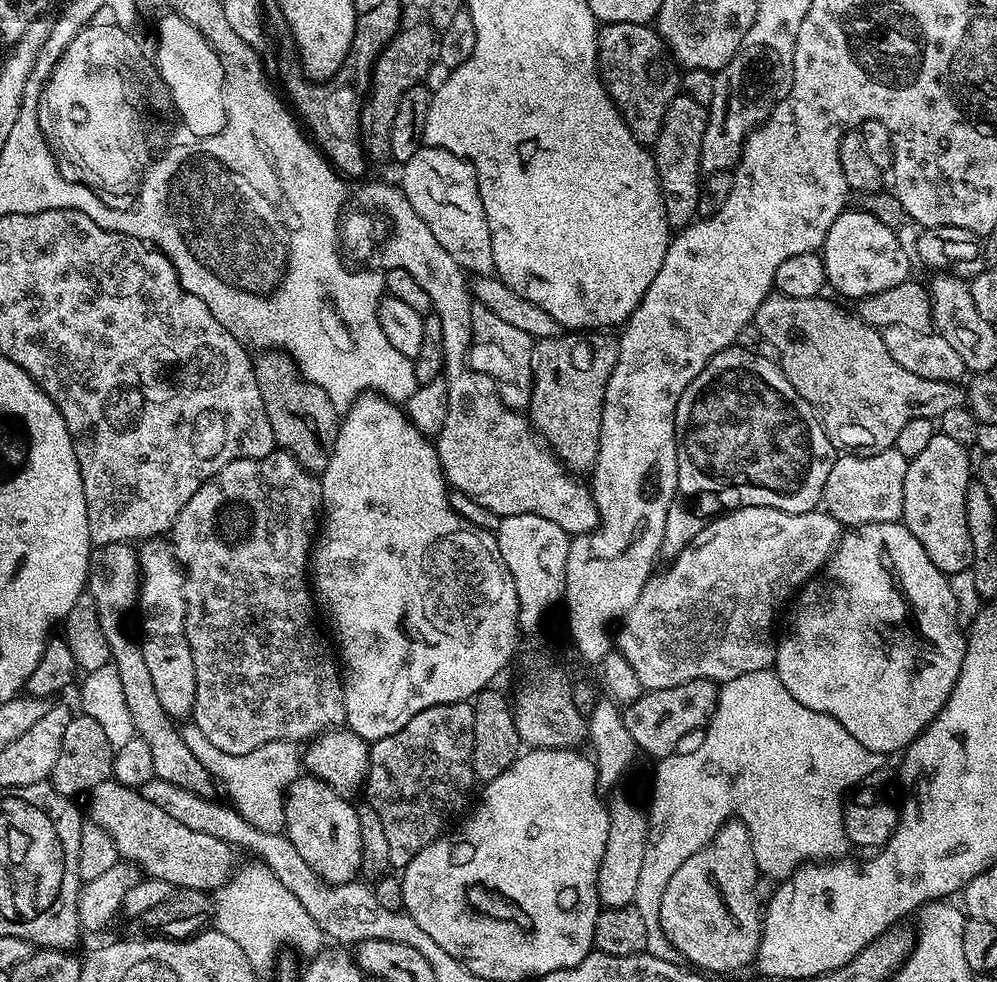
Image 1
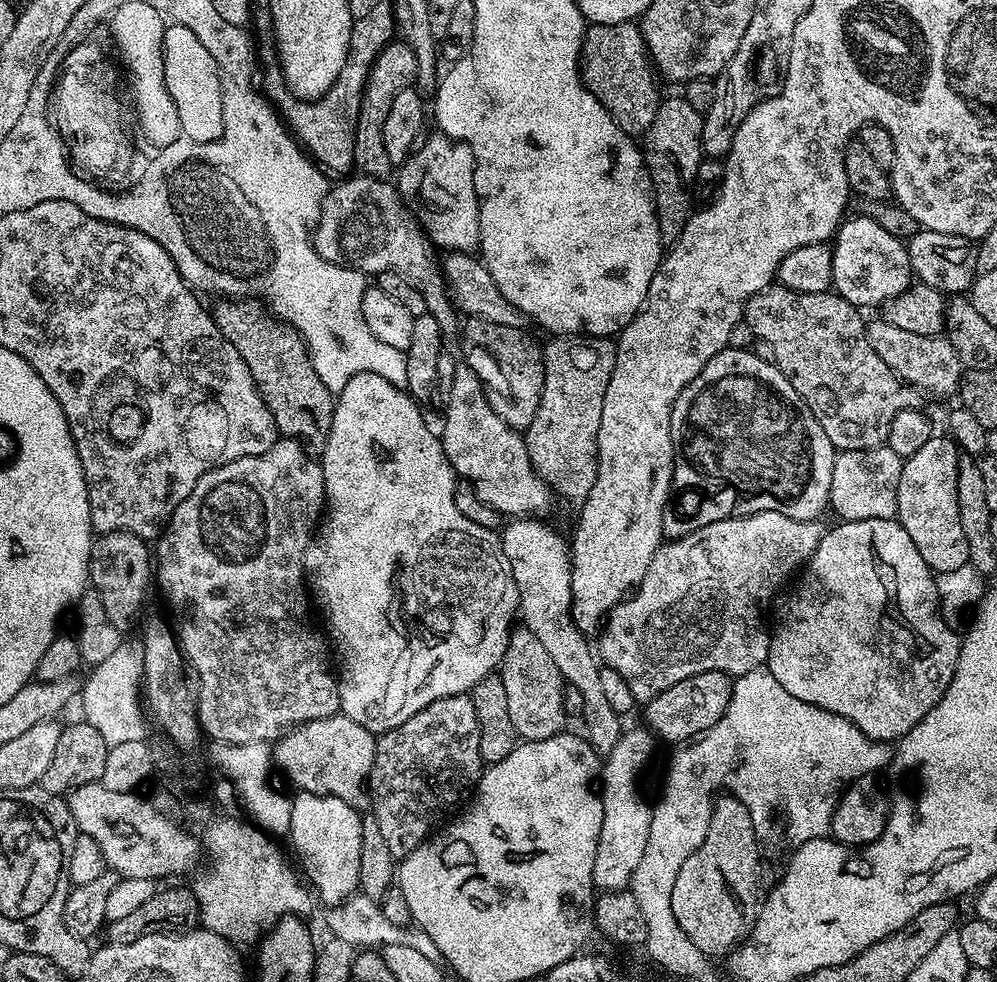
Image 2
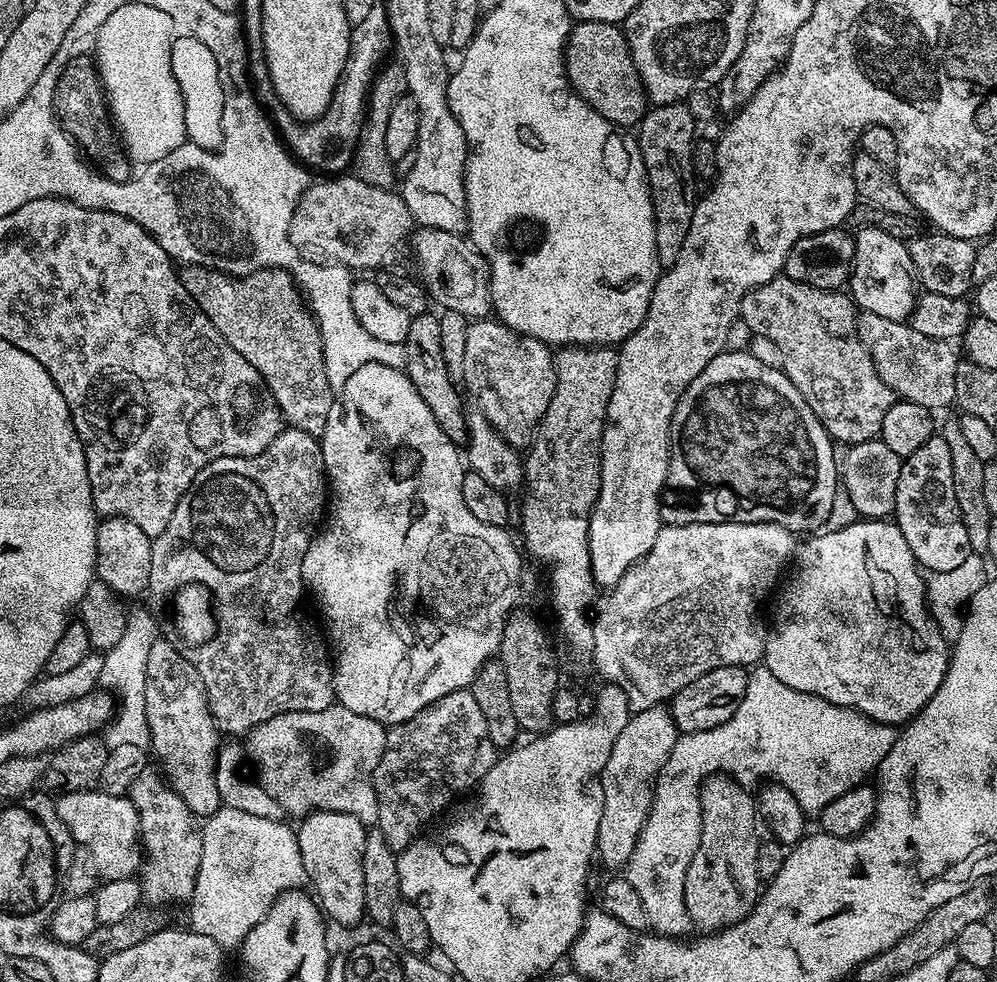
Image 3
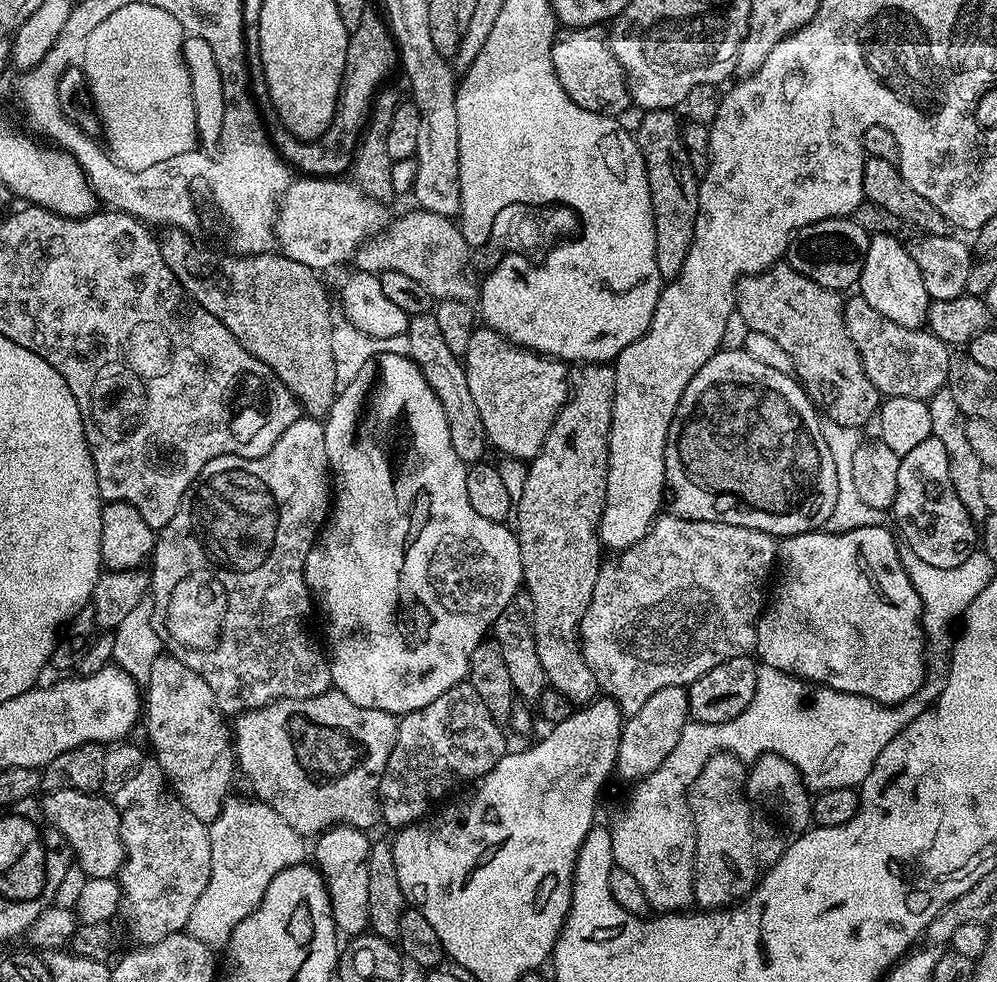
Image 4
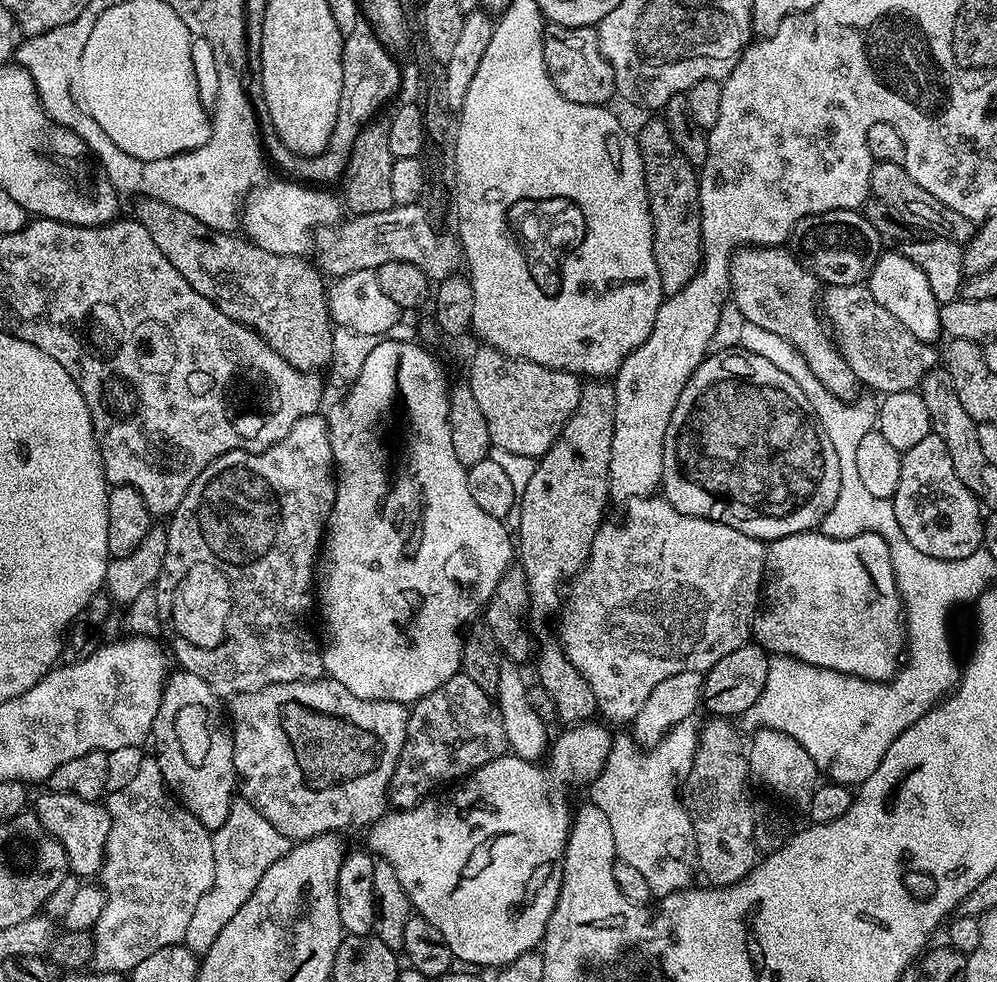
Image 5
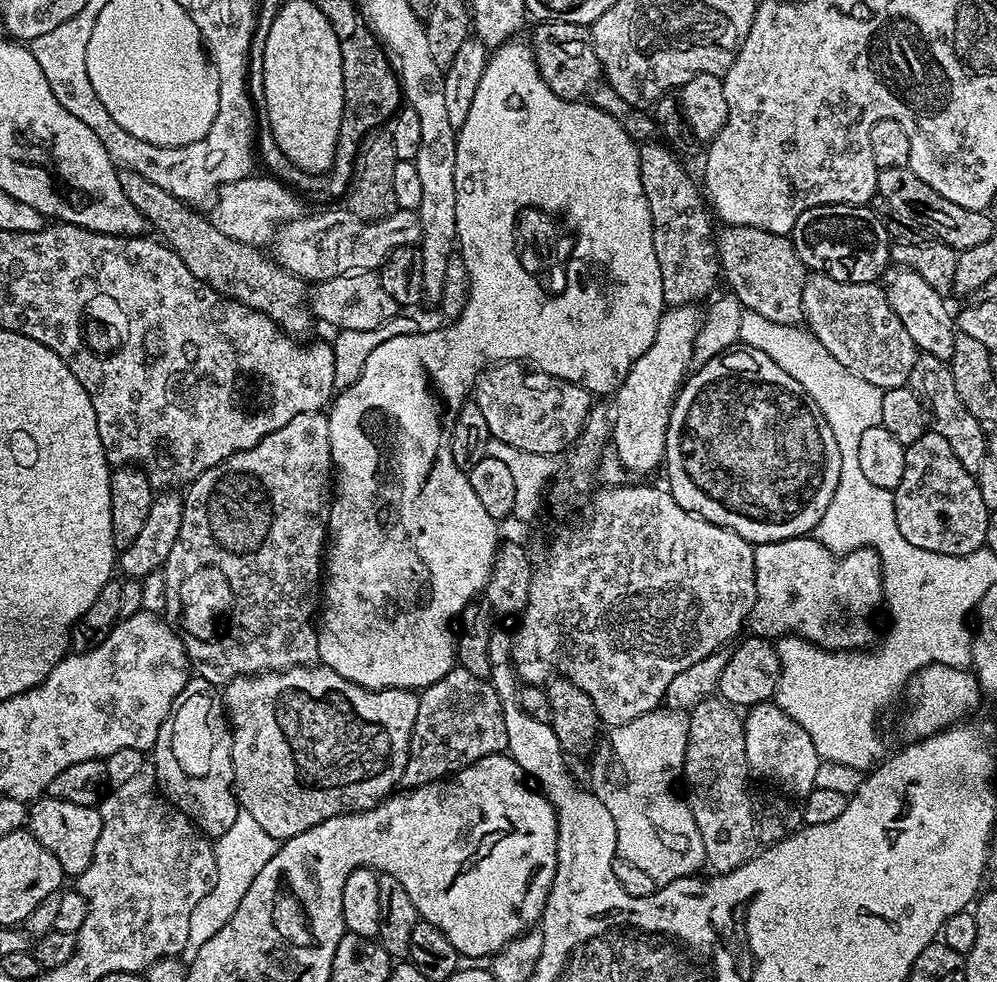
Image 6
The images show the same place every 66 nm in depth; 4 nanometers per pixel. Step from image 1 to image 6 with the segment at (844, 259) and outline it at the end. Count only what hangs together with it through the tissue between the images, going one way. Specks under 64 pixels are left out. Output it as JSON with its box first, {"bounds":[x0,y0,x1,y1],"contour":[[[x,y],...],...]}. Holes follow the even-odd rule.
{"bounds":[882,266,958,361],"contour":[[[895,266],[885,271],[882,287],[894,314],[898,314],[898,322],[906,326],[906,334],[910,334],[917,349],[925,356],[948,361],[954,354],[954,338],[958,329],[954,312],[944,305],[945,297],[940,296],[938,290],[934,290],[934,286],[929,286],[918,274],[914,274],[914,270]]]}

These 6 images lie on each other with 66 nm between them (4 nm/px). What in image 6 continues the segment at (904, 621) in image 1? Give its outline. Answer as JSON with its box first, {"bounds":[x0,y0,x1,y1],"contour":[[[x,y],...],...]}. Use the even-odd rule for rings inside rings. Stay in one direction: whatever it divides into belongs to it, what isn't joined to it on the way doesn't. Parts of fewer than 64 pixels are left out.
{"bounds":[750,535,884,650],"contour":[[[806,535],[755,545],[752,553],[756,597],[750,617],[751,635],[801,636],[817,648],[829,650],[864,650],[873,643],[868,619],[884,598],[880,556],[874,549],[859,548],[837,555]]]}

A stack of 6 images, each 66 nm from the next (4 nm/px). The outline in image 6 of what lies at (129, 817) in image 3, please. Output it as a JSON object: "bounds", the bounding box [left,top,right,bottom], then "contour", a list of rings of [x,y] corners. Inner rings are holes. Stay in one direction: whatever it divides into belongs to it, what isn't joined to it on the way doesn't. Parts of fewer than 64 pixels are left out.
{"bounds":[26,794,102,878],"contour":[[[45,794],[39,800],[31,801],[26,828],[34,834],[34,838],[38,838],[38,842],[42,842],[42,846],[46,846],[46,850],[50,850],[50,854],[54,854],[54,858],[58,858],[58,866],[62,866],[65,877],[75,878],[86,870],[86,866],[90,866],[94,858],[94,846],[98,846],[98,834],[102,834],[102,818],[99,807],[78,806]]]}

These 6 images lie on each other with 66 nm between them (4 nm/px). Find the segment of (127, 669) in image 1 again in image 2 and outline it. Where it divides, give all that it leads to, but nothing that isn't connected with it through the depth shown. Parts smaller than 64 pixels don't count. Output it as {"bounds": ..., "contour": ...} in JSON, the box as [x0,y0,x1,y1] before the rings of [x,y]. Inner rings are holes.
{"bounds":[88,531,154,634],"contour":[[[126,531],[97,535],[88,559],[88,578],[102,598],[102,606],[106,606],[112,625],[121,634],[127,633],[128,623],[139,614],[148,596],[148,583],[151,585],[154,580],[154,556],[149,541]]]}

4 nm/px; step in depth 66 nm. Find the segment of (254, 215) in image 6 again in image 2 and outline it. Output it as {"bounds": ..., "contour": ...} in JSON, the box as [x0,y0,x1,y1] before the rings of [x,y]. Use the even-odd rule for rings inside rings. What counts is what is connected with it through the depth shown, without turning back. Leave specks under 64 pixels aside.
{"bounds":[314,174,458,334],"contour":[[[352,174],[340,185],[333,187],[320,207],[320,218],[314,225],[314,243],[316,251],[326,260],[335,261],[340,252],[340,231],[344,223],[351,216],[361,216],[368,223],[368,232],[372,235],[372,245],[360,256],[358,267],[365,274],[377,272],[397,272],[406,278],[426,301],[427,315],[438,322],[438,326],[445,334],[457,331],[458,309],[452,303],[447,292],[447,281],[442,273],[442,268],[432,247],[427,233],[420,226],[411,207],[400,195],[399,187],[395,183],[379,176],[365,176]],[[349,179],[349,180],[348,180]],[[392,183],[392,184],[388,184]]]}

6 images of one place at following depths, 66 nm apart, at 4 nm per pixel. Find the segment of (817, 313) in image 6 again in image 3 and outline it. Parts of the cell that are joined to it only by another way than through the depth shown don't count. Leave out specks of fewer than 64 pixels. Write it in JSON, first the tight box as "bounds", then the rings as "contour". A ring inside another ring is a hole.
{"bounds":[856,312,958,404],"contour":[[[860,312],[856,317],[858,338],[862,346],[870,354],[882,382],[890,386],[900,400],[910,403],[924,404],[924,380],[944,380],[951,382],[956,373],[958,352],[947,340],[926,338],[926,334],[918,334],[911,323],[882,318],[878,314]]]}

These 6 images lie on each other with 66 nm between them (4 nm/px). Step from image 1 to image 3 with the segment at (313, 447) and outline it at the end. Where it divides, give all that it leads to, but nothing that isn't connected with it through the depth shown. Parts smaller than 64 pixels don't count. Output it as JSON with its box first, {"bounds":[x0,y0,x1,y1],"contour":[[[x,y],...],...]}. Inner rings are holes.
{"bounds":[179,264,334,438],"contour":[[[190,264],[179,269],[180,281],[186,290],[198,302],[198,306],[214,322],[218,334],[262,374],[266,386],[272,391],[280,413],[291,427],[306,430],[306,434],[317,438],[324,435],[326,418],[330,418],[330,406],[334,399],[331,388],[332,380],[326,374],[326,362],[322,350],[322,334],[316,319],[312,316],[312,309],[306,306],[295,278],[291,272],[283,268],[267,268],[249,276],[233,278],[224,272],[216,272],[213,268],[200,268],[197,264]]]}

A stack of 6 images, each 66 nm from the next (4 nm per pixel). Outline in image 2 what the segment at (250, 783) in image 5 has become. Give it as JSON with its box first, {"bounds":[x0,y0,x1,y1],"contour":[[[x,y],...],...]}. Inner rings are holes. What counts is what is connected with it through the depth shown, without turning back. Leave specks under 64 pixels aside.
{"bounds":[274,714,377,806],"contour":[[[337,714],[288,729],[275,741],[274,764],[288,775],[293,789],[342,798],[342,802],[360,806],[366,800],[366,785],[374,766],[376,742],[377,737],[366,730],[366,726],[358,726],[358,722],[350,717]]]}

